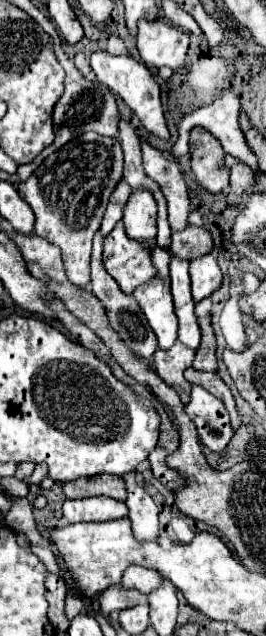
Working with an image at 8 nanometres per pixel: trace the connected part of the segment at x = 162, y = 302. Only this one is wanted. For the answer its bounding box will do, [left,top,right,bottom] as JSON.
[132,248,178,350]

